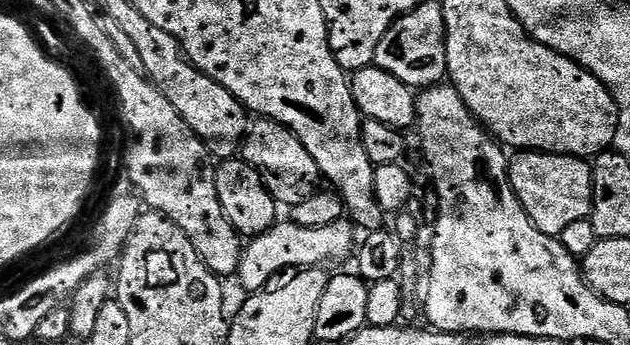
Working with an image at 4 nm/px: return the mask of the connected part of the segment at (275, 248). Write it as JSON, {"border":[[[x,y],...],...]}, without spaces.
{"border":[[[347,219],[334,222],[330,226],[298,226],[291,222],[277,222],[269,232],[251,237],[240,253],[238,281],[245,288],[245,293],[255,294],[267,289],[279,272],[287,268],[303,270],[327,265],[327,260],[344,260],[353,255],[358,244],[358,232]]]}

